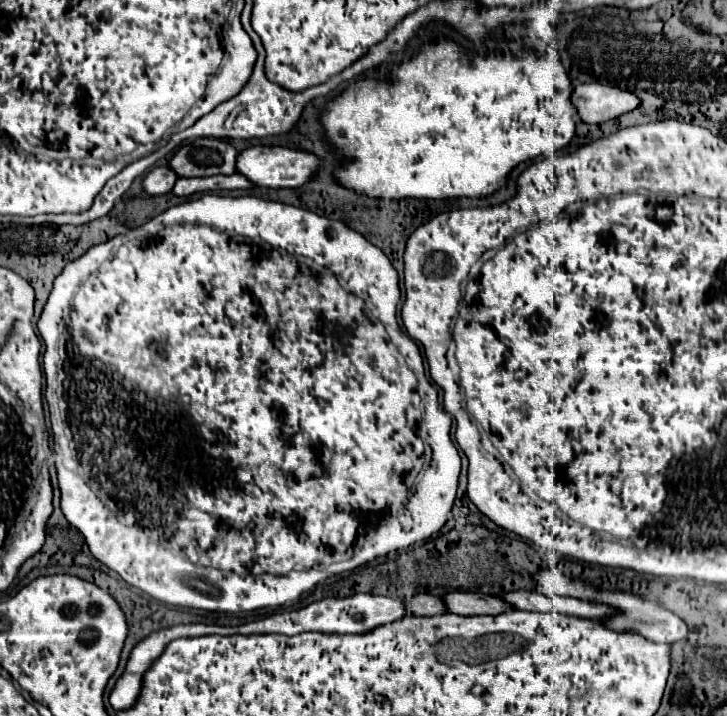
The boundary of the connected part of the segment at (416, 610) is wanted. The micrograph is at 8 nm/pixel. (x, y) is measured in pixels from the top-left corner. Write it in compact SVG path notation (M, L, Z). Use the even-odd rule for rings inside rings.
M417 594L413 598L407 598L405 606L409 608L409 612L413 612L413 616L435 616L447 612L441 598L431 594Z

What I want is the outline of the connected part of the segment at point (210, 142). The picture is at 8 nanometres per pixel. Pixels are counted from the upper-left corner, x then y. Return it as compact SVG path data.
M195 138L185 142L169 160L177 178L205 178L235 172L237 152L229 142L215 138Z

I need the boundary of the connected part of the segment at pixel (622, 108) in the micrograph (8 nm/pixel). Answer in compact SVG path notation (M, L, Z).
M595 82L577 86L573 92L573 104L577 106L583 122L601 124L639 108L641 100L637 100L629 90Z

